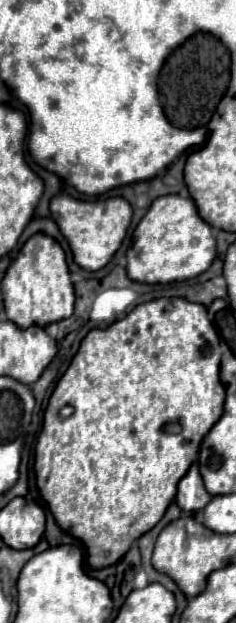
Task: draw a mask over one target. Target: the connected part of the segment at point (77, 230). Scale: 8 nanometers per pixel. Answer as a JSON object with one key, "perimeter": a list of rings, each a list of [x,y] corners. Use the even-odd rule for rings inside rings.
{"perimeter":[[[59,194],[51,200],[51,218],[57,222],[61,234],[69,242],[73,260],[87,272],[101,270],[109,264],[113,254],[119,250],[127,228],[131,224],[131,206],[125,198],[113,196],[107,200],[81,202],[71,196]]]}

